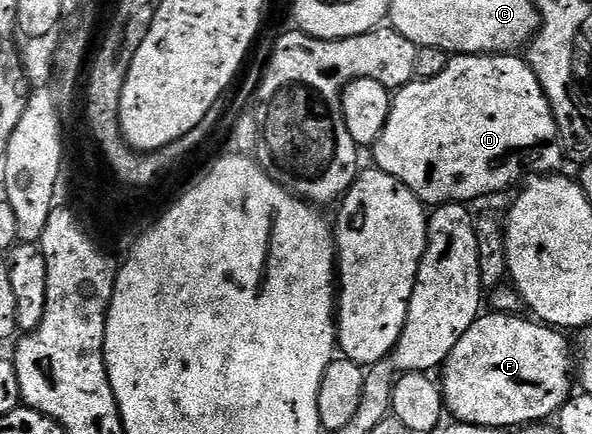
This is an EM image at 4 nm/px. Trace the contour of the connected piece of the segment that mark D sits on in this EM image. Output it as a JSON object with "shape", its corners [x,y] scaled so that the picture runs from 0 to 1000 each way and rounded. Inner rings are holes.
{"shape":[[[772,124],[758,131],[753,159],[742,175],[733,175],[733,184],[698,184],[677,198],[667,210],[659,249],[659,267],[652,276],[652,295],[639,313],[635,334],[627,339],[625,355],[635,362],[633,389],[652,396],[666,406],[693,442],[699,442],[709,454],[709,463],[725,477],[750,475],[755,465],[775,465],[779,470],[797,470],[802,456],[818,456],[823,447],[845,447],[850,438],[858,438],[878,410],[878,355],[894,346],[905,355],[910,346],[919,346],[926,334],[941,325],[939,279],[936,258],[922,230],[922,212],[916,212],[916,194],[909,194],[909,175],[892,154],[890,141],[883,131],[863,124]]]}

